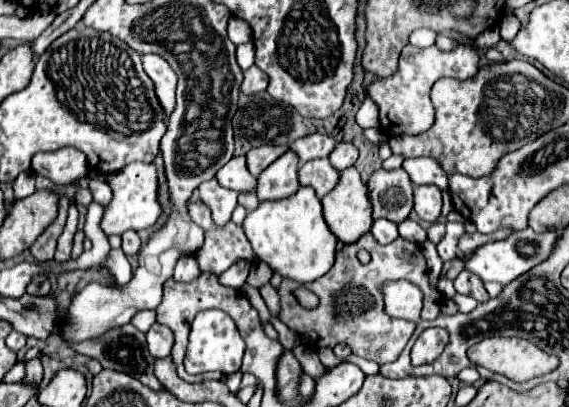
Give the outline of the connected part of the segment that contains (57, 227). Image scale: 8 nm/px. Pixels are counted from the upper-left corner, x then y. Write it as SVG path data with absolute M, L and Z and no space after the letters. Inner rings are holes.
M62 196L60 198L60 204L58 204L58 218L36 238L36 242L30 246L30 252L32 256L38 260L38 262L44 262L44 260L52 260L54 258L54 252L56 252L56 242L58 242L58 236L62 234L64 230L64 224L66 224L66 218L68 218L68 198Z

